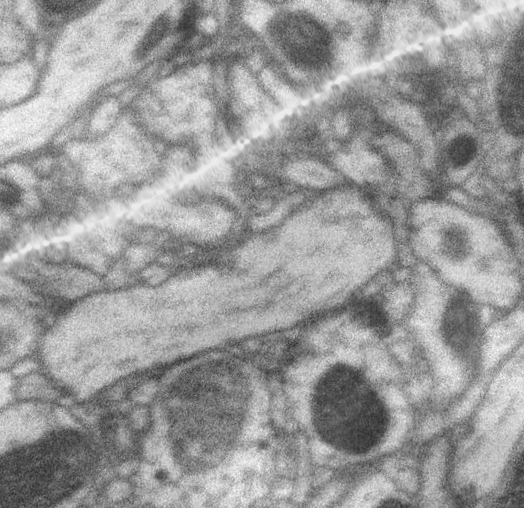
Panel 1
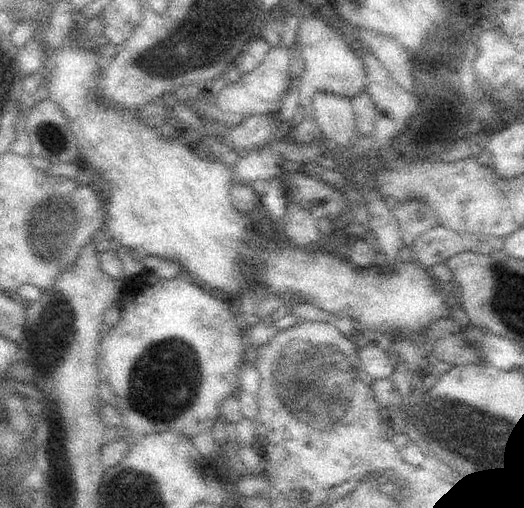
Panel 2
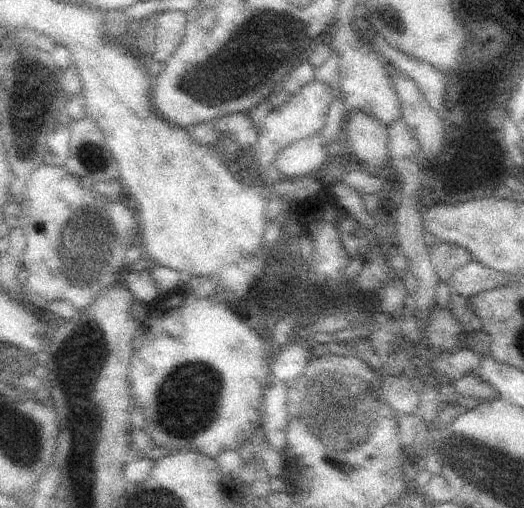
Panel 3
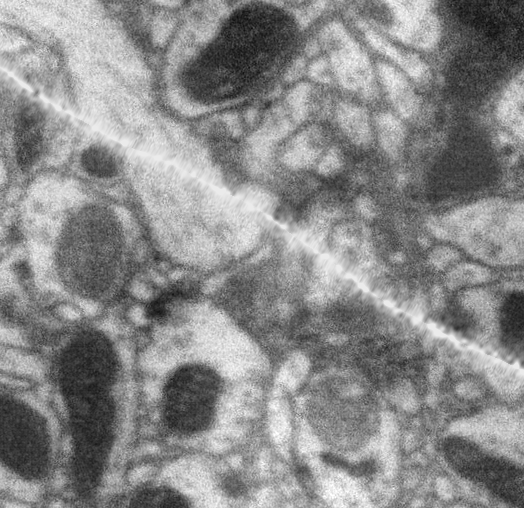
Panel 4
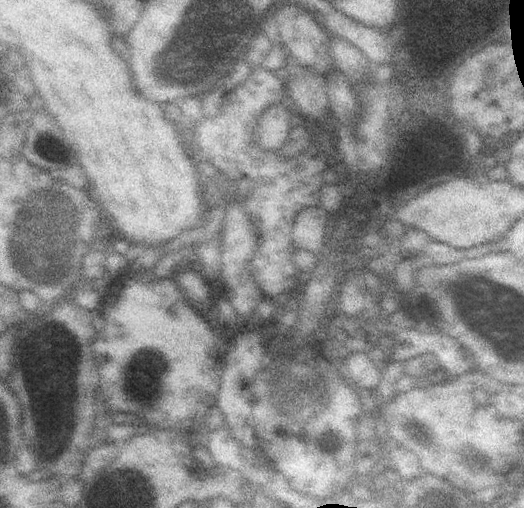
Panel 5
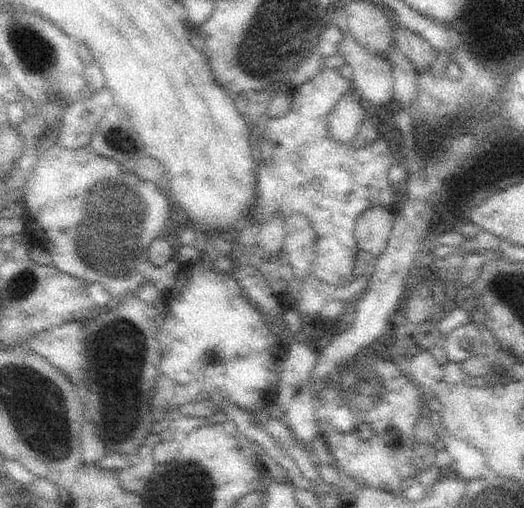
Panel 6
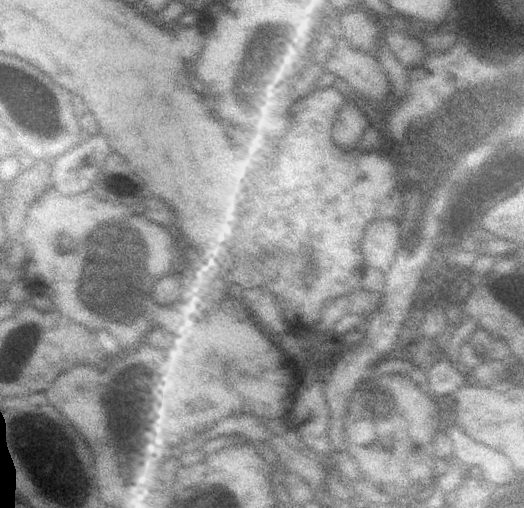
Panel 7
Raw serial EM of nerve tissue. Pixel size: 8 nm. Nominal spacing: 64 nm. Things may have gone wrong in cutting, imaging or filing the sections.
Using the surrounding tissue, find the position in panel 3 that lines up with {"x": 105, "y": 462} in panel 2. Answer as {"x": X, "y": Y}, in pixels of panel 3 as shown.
{"x": 129, "y": 481}

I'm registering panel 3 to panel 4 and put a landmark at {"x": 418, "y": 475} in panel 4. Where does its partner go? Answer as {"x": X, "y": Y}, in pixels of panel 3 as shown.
{"x": 412, "y": 472}

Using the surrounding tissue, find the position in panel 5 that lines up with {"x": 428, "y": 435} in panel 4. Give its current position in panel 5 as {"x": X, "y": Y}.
{"x": 387, "y": 412}

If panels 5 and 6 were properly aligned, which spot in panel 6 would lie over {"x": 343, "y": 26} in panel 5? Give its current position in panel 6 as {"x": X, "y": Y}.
{"x": 416, "y": 25}

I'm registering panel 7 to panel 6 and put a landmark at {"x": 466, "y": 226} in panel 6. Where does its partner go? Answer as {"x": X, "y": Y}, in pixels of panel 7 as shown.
{"x": 476, "y": 232}

